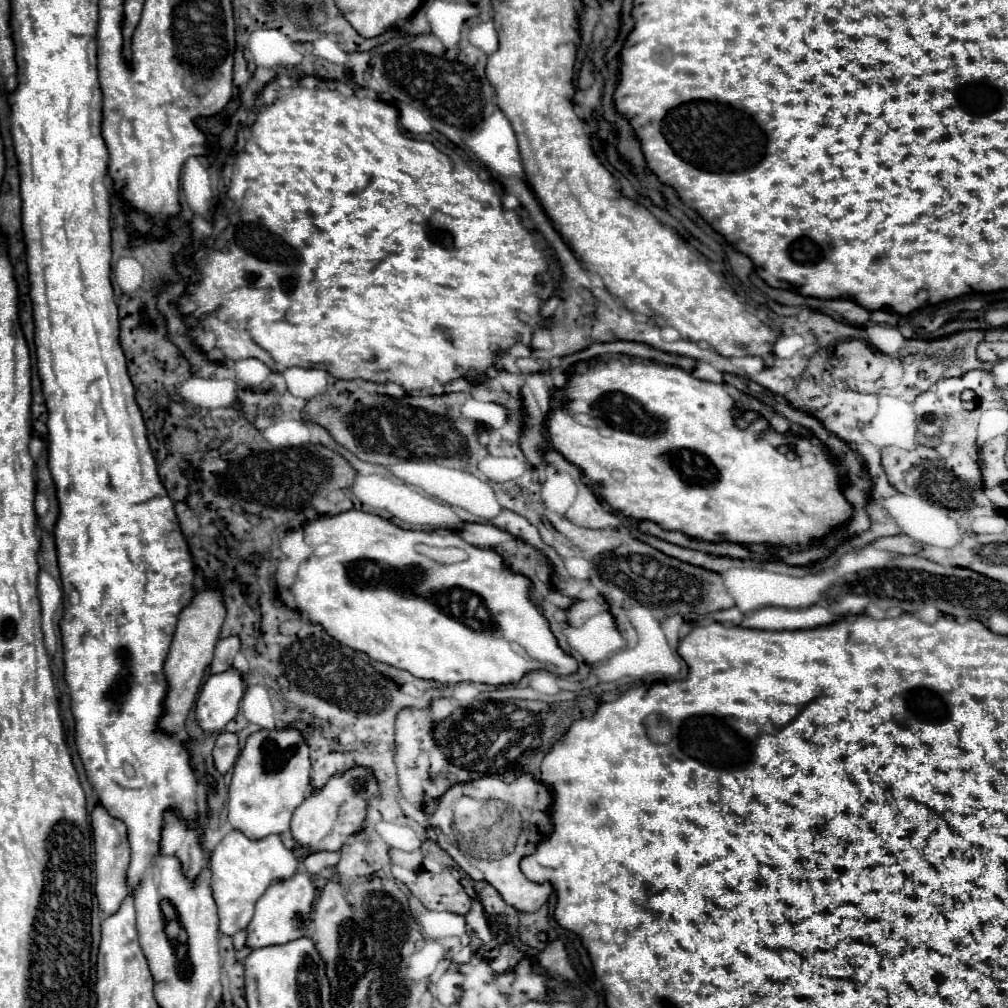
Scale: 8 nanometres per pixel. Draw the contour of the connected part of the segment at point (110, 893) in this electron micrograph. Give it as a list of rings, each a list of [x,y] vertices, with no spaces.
[[[102,805],[92,811],[92,835],[94,835],[94,867],[96,867],[96,897],[104,915],[114,913],[122,899],[128,895],[128,865],[130,865],[130,843],[128,829],[122,819],[112,817]]]

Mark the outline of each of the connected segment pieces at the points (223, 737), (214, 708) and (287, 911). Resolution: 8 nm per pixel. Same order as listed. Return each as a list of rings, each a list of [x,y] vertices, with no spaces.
[[[222,731],[216,739],[216,745],[214,745],[214,763],[216,763],[216,769],[220,773],[226,773],[236,757],[240,753],[240,745],[238,745],[238,735],[236,733],[230,733],[230,731]]]
[[[234,667],[224,673],[210,675],[196,703],[196,717],[200,727],[208,733],[222,731],[226,723],[236,717],[244,691],[244,677]]]
[[[296,871],[288,879],[276,879],[268,889],[262,899],[256,903],[256,911],[252,921],[248,923],[248,941],[246,945],[252,949],[266,947],[266,945],[282,945],[288,941],[294,941],[302,935],[308,935],[310,929],[310,909],[314,901],[314,885],[310,881],[310,875],[306,871]]]

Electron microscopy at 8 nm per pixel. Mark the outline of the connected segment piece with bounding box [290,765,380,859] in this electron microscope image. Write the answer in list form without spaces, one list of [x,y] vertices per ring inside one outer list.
[[[354,767],[344,773],[334,773],[324,787],[314,789],[292,815],[292,835],[304,845],[302,859],[312,851],[338,851],[362,827],[370,799],[380,797],[380,787],[374,773],[366,767]]]

